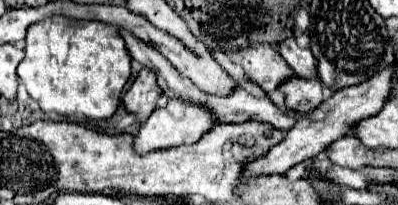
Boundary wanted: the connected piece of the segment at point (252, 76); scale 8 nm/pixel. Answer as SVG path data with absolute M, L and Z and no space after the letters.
M249 44L243 50L227 52L227 56L235 64L243 66L245 76L251 82L259 84L265 92L275 90L285 80L295 76L295 72L289 68L289 64L285 64L283 56L269 44Z

